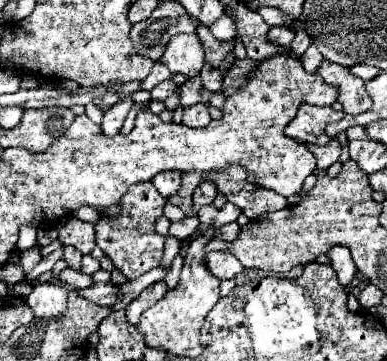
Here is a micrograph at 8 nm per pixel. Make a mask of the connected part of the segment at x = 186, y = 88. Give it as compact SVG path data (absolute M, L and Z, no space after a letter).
M189 78L181 86L181 96L179 96L179 108L187 108L191 104L199 102L199 90L201 90L201 78Z

